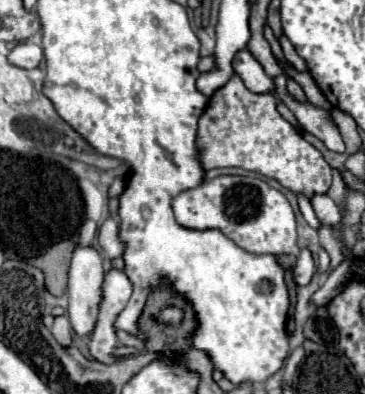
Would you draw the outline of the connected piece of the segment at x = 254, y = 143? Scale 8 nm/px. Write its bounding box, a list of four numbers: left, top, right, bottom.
[198,74,332,198]

